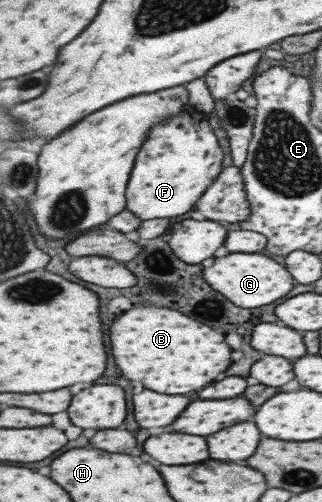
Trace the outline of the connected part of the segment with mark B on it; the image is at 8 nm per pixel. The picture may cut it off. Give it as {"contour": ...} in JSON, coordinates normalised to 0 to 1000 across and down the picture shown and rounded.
{"contour":[[[534,614],[398,618],[348,649],[348,697],[385,749],[410,757],[435,757],[453,773],[497,777],[503,785],[578,785],[596,777],[621,777],[702,741],[702,721],[708,721],[708,733],[720,729],[720,693],[702,681],[696,665]]]}

